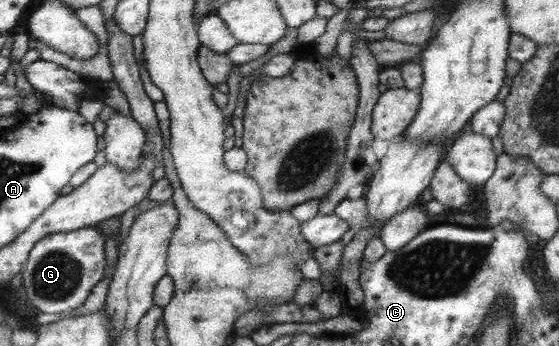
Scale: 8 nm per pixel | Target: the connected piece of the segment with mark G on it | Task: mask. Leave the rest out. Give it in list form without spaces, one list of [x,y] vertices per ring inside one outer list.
[[[92,227],[59,232],[39,240],[30,251],[22,272],[21,291],[35,310],[43,313],[68,313],[79,309],[93,286],[102,279],[105,257],[104,239]]]

